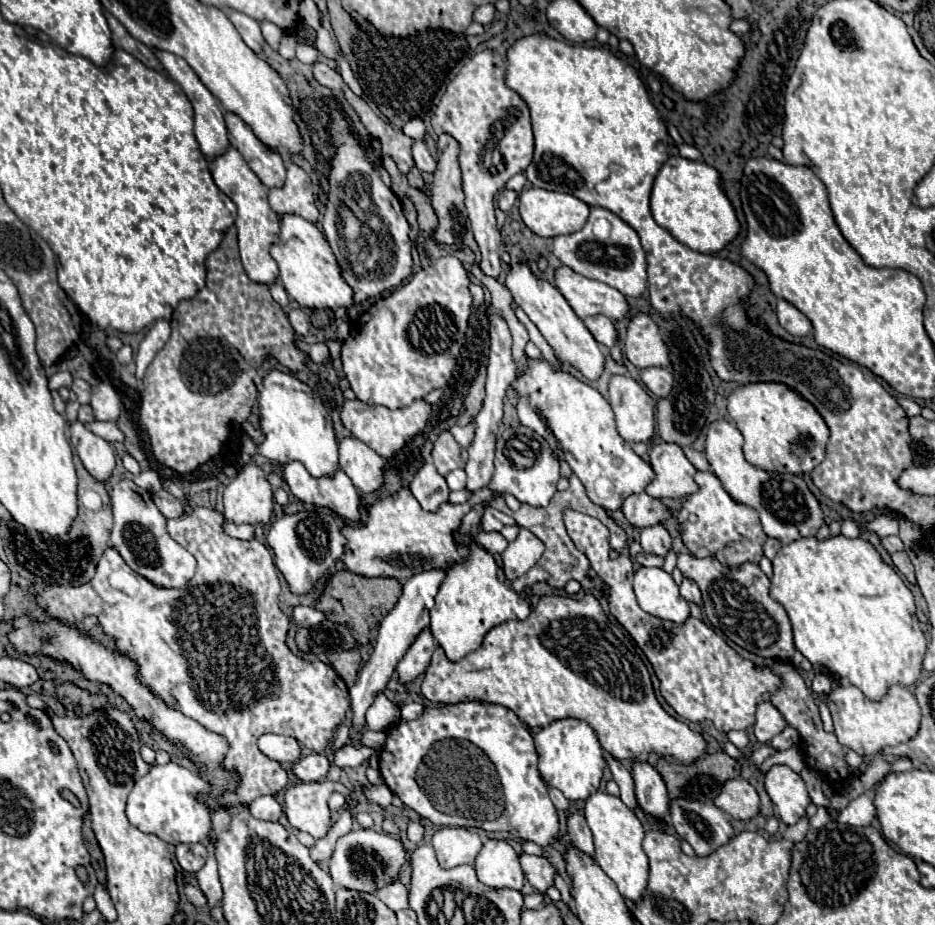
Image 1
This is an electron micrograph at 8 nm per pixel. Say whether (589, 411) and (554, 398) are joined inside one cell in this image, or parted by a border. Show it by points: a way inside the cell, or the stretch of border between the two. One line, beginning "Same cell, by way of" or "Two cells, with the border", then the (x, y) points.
Same cell, by way of (571, 406)

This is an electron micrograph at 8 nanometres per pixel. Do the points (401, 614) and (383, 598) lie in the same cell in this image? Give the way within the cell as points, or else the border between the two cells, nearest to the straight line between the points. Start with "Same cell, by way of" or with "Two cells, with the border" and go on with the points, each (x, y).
Two cells, with the border (373, 642), (376, 640), (379, 626), (382, 624), (384, 617), (398, 603), (401, 595), (402, 581)

